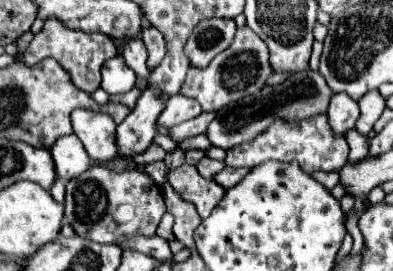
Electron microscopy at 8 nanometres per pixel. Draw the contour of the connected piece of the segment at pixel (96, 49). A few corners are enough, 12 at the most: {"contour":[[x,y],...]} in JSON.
{"contour":[[52,16],[18,62],[54,58],[92,94],[118,56],[110,36],[72,30]]}

